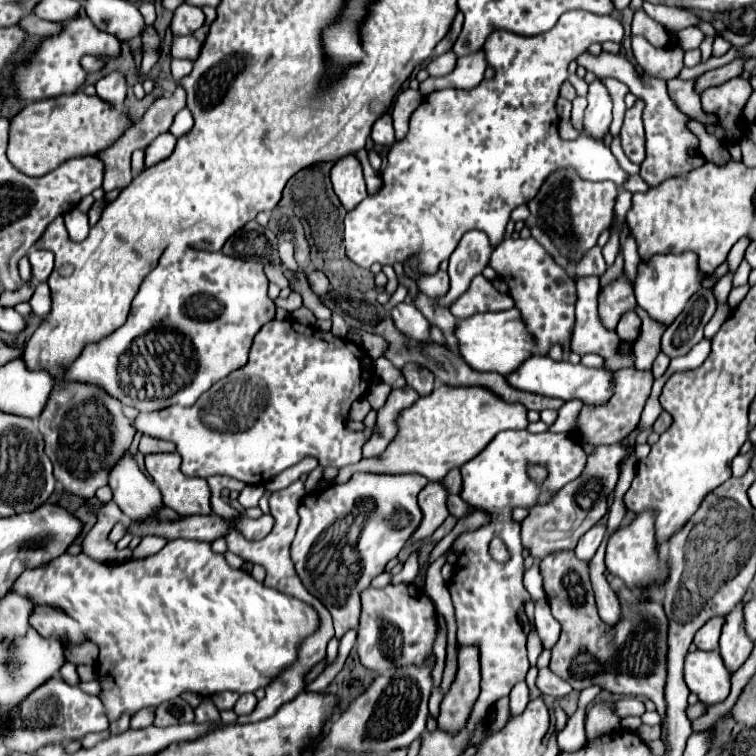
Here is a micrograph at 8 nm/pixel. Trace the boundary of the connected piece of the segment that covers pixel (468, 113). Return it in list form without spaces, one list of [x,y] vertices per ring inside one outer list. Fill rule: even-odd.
[[[566,12],[564,16],[560,16],[560,20],[556,22],[556,26],[544,34],[538,34],[538,36],[518,36],[518,34],[512,34],[512,32],[506,32],[506,30],[494,30],[488,38],[486,38],[486,44],[482,46],[482,50],[486,52],[486,62],[488,66],[494,70],[494,76],[492,78],[484,78],[478,86],[470,88],[470,90],[458,90],[458,88],[446,88],[446,90],[436,90],[428,96],[424,96],[422,104],[414,110],[412,118],[410,118],[410,128],[408,128],[408,134],[394,142],[394,146],[388,150],[388,164],[386,168],[382,170],[380,178],[382,178],[382,186],[380,190],[374,194],[374,196],[368,196],[366,200],[362,200],[352,212],[346,214],[344,218],[344,245],[346,256],[358,264],[360,268],[370,268],[374,262],[386,266],[386,264],[406,264],[406,260],[410,260],[410,256],[420,256],[418,258],[418,272],[422,272],[422,276],[428,276],[428,274],[434,274],[438,272],[440,264],[444,260],[450,258],[450,254],[454,252],[454,248],[458,246],[460,238],[468,232],[468,230],[482,230],[488,234],[490,238],[490,246],[496,248],[502,240],[504,240],[504,234],[506,234],[506,224],[510,220],[510,214],[514,208],[530,202],[536,194],[538,194],[538,188],[542,188],[542,184],[546,182],[546,176],[550,176],[552,172],[556,170],[562,170],[562,168],[570,168],[574,170],[582,180],[590,180],[590,182],[602,182],[602,180],[612,180],[618,188],[622,188],[624,180],[628,178],[628,174],[620,168],[620,164],[616,162],[616,158],[612,156],[612,152],[606,148],[606,144],[598,144],[590,138],[578,138],[578,140],[562,140],[560,134],[558,134],[558,112],[556,112],[556,100],[558,100],[558,92],[560,92],[560,86],[562,82],[566,80],[566,68],[572,60],[576,60],[582,52],[586,52],[586,48],[590,44],[604,44],[604,42],[620,42],[624,36],[624,28],[618,20],[614,20],[612,16],[598,16],[598,14],[590,14],[590,12]]]

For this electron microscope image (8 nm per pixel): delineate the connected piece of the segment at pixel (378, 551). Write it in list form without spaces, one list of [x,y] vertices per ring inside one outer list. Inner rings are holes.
[[[354,474],[344,484],[334,484],[324,490],[306,494],[298,508],[300,526],[292,542],[292,560],[296,572],[306,586],[332,614],[336,638],[340,640],[348,630],[358,628],[360,618],[360,592],[370,586],[370,582],[384,572],[386,564],[398,556],[408,538],[414,534],[422,522],[422,510],[418,508],[418,492],[428,480],[418,474]],[[360,526],[360,536],[354,546],[348,546],[348,530]]]

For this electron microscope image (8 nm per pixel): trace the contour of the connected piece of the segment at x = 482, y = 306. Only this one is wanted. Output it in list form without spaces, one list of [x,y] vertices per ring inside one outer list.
[[[482,274],[476,276],[468,290],[450,306],[450,312],[462,320],[468,318],[472,314],[478,312],[500,312],[500,310],[508,310],[514,306],[514,300],[506,294],[500,294],[490,280],[486,280]]]

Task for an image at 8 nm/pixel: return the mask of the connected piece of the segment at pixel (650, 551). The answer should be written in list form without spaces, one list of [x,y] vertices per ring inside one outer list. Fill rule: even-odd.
[[[654,510],[638,512],[630,524],[620,526],[608,538],[606,568],[608,568],[608,572],[620,576],[626,582],[628,588],[636,588],[638,584],[646,586],[646,584],[650,584],[654,580],[658,584],[662,584],[666,580],[666,558],[662,554],[658,554],[658,550],[656,550],[654,520],[656,520],[656,512]]]

